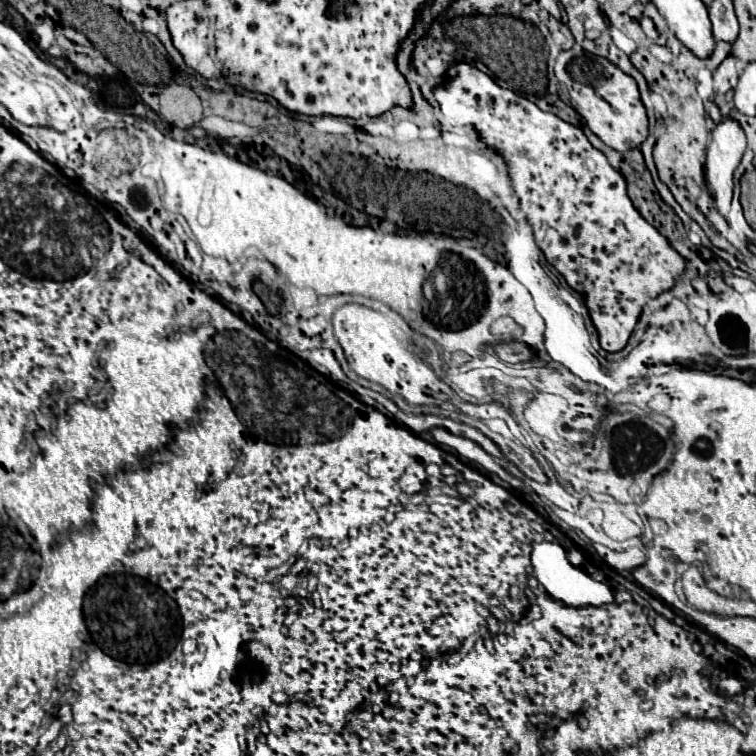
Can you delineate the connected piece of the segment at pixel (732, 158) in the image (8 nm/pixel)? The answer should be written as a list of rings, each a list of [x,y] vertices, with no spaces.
[[[723,115],[711,131],[711,143],[705,153],[705,177],[713,189],[713,201],[721,215],[727,215],[733,195],[733,171],[745,153],[745,145],[747,139],[741,125],[731,115]]]

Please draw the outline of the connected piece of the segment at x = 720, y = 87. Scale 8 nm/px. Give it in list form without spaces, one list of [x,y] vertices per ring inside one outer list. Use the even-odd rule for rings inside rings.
[[[727,55],[721,65],[713,71],[713,101],[723,97],[729,89],[733,89],[737,85],[737,57],[735,55]]]

